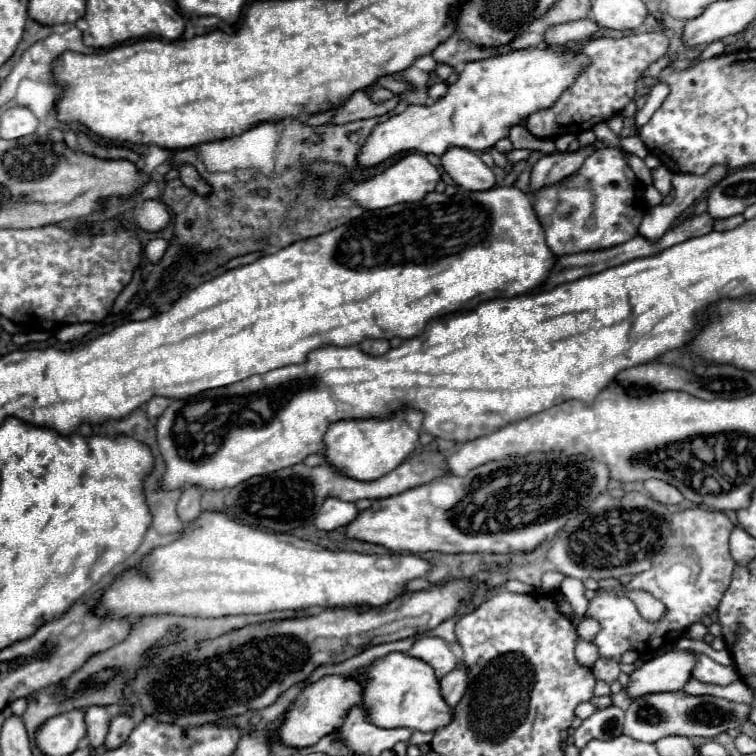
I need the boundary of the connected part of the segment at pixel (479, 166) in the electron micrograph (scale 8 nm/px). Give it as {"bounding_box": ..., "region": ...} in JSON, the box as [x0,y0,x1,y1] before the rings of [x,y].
{"bounding_box":[442,147,494,191],"region":[[[450,147],[442,157],[442,169],[454,179],[458,187],[468,191],[486,191],[494,187],[494,173],[482,163],[482,159],[468,149]]]}

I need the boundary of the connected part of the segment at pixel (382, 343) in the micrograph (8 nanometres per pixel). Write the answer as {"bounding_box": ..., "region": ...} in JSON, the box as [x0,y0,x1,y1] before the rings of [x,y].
{"bounding_box":[358,339,390,357],"region":[[[364,339],[358,347],[364,353],[372,355],[372,357],[380,357],[380,355],[384,355],[390,349],[390,343],[388,343],[388,339]]]}

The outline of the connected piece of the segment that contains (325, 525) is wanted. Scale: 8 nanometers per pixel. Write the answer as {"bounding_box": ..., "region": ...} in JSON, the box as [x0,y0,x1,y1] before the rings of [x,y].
{"bounding_box":[314,497,358,531],"region":[[[328,497],[322,503],[322,507],[320,507],[314,523],[316,523],[318,529],[334,531],[334,529],[346,527],[356,515],[358,515],[358,509],[356,509],[354,503],[342,501],[338,497]]]}

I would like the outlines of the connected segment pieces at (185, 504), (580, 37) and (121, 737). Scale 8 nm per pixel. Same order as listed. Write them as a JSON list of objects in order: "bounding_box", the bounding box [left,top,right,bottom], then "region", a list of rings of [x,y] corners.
[{"bounding_box":[178,485,202,523],"region":[[[188,485],[182,491],[182,497],[178,501],[178,515],[184,523],[196,519],[200,515],[200,497],[202,497],[202,489],[196,485]]]},{"bounding_box":[544,19,598,47],"region":[[[590,19],[574,21],[574,23],[564,23],[564,25],[554,25],[544,33],[544,47],[562,47],[566,43],[582,43],[588,41],[598,25]]]},{"bounding_box":[106,715,134,749],"region":[[[118,715],[112,719],[110,723],[110,729],[108,729],[108,735],[106,735],[106,749],[118,749],[120,745],[124,745],[124,741],[130,737],[134,729],[134,721],[130,715]]]}]

